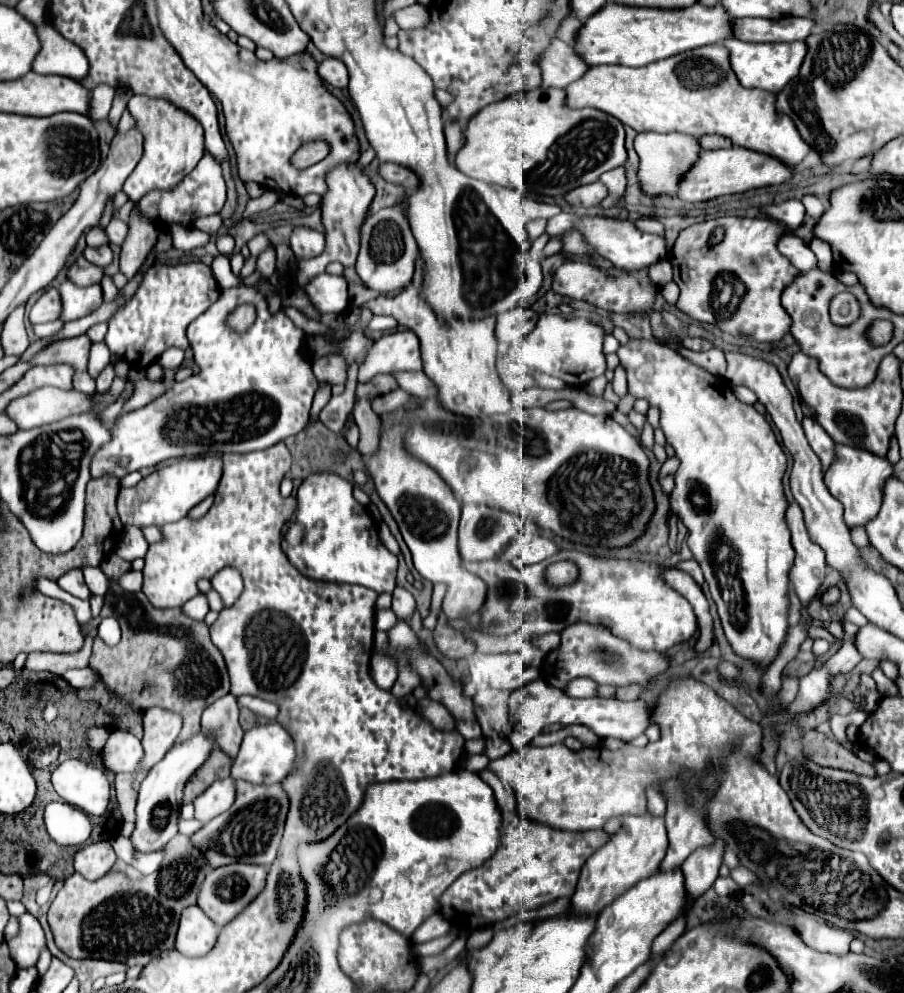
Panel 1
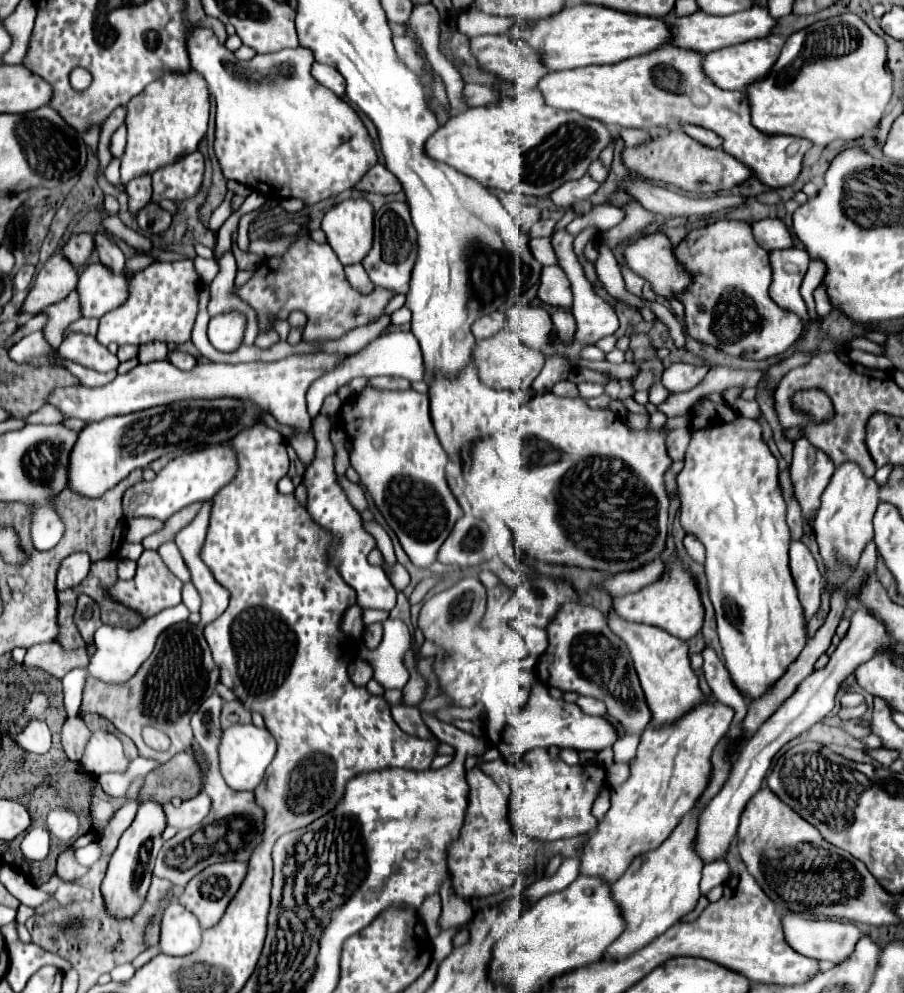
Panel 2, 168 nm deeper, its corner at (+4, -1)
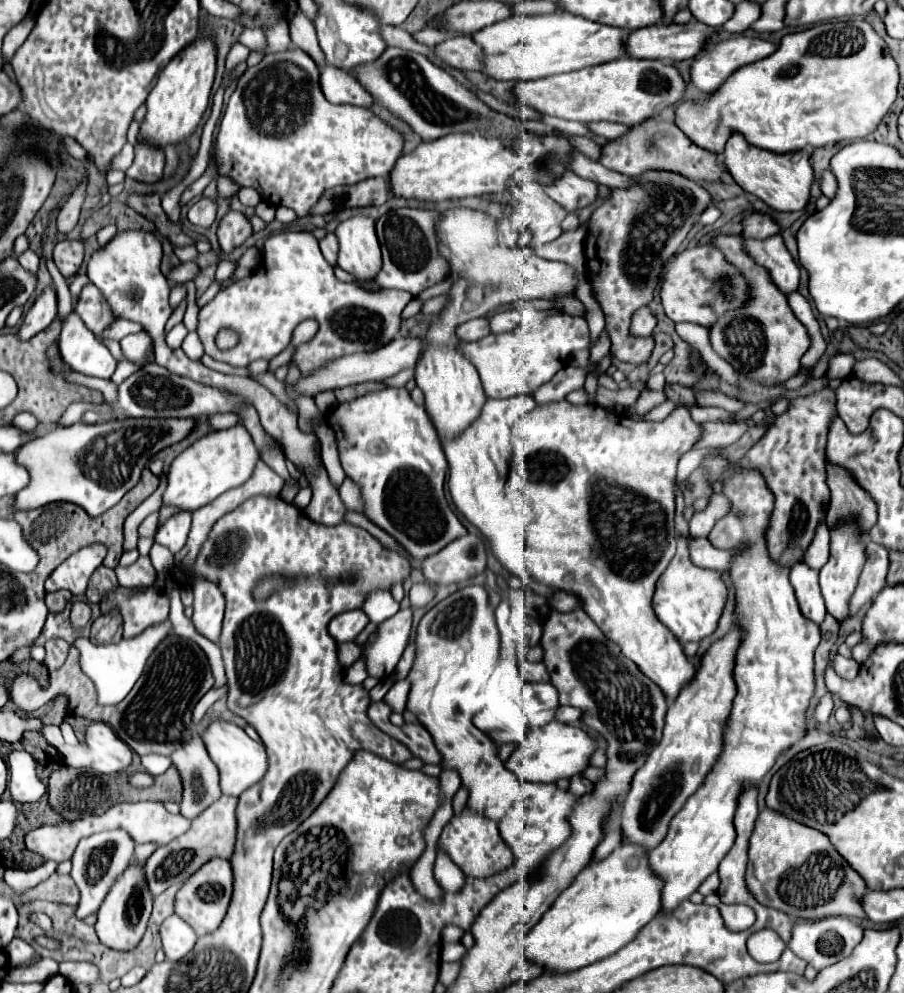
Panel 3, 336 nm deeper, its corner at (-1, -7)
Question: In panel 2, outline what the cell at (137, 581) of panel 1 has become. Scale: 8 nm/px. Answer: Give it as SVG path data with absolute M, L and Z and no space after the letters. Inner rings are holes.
M121 559L118 563L118 577L124 581L132 579L136 575L137 563L128 559Z

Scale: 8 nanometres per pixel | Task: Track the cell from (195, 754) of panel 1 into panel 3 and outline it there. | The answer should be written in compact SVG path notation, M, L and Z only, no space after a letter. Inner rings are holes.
M131 863L127 871L119 877L119 881L113 885L111 895L105 897L101 909L99 909L99 919L95 923L97 937L103 945L107 945L113 951L133 951L147 927L147 919L151 915L151 905L153 899L147 893L147 885L143 885L143 863Z

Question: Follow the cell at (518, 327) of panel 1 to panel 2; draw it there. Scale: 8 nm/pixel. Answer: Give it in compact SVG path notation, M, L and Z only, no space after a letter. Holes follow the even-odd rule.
M494 311L492 315L486 315L482 319L478 319L478 323L474 323L474 337L480 341L480 339L488 339L488 337L494 337L498 331L506 329L506 313L504 311Z

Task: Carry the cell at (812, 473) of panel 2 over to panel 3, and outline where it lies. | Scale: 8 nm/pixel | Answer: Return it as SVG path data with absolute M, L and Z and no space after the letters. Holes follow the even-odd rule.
M825 521L819 525L817 533L815 533L815 539L811 543L811 547L807 549L805 553L805 563L811 567L811 569L821 569L827 559L829 559L829 549L831 549L831 543L829 543L829 529L825 525Z

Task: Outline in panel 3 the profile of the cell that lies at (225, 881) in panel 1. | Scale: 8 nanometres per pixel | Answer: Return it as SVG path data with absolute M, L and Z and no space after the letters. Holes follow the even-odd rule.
M211 859L207 861L203 867L197 869L195 875L191 875L181 889L175 895L175 915L179 915L183 921L187 921L197 935L207 935L213 933L225 913L227 913L227 905L231 899L231 891L233 891L233 873L231 873L231 865L227 859Z

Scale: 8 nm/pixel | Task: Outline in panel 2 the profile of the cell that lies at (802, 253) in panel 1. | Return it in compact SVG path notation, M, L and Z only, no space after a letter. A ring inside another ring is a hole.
M762 219L752 223L754 239L756 243L766 251L778 251L778 249L790 249L792 237L786 225L780 219Z

